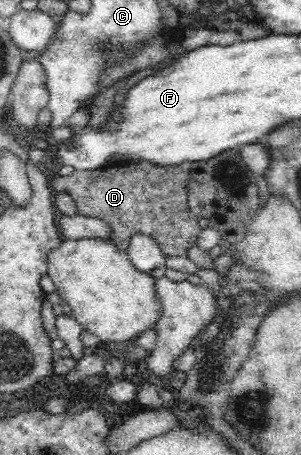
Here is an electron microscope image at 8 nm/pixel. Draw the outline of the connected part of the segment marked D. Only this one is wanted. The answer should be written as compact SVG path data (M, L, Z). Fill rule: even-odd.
M118 163L97 170L74 170L70 175L58 176L49 181L51 189L69 194L75 202L76 213L87 217L102 219L110 227L108 240L120 250L126 249L135 233L147 235L158 242L164 256L187 257L187 251L195 247L199 234L200 219L188 207L187 187L189 173L181 167L156 167L148 163ZM151 218L156 227L138 228L138 221Z

